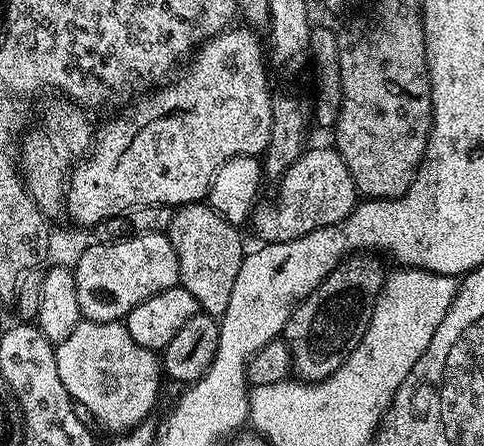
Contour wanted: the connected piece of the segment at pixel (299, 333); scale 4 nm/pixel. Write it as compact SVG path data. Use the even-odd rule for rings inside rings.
M355 253L343 259L290 315L284 338L290 347L290 366L299 380L318 383L326 379L360 345L374 312L374 300L381 295L388 274L377 258L381 259L374 253Z

